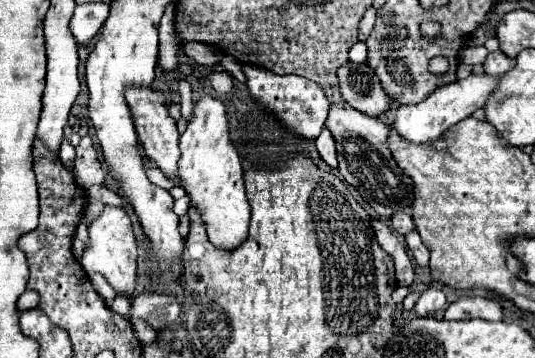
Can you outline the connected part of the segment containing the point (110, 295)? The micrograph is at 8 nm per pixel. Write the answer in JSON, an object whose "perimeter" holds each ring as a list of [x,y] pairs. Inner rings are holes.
{"perimeter":[[[94,273],[90,276],[90,282],[92,283],[94,289],[103,299],[105,304],[110,307],[114,298],[116,297],[116,292],[114,289],[109,285],[107,281],[102,279],[102,275],[99,273]]]}

